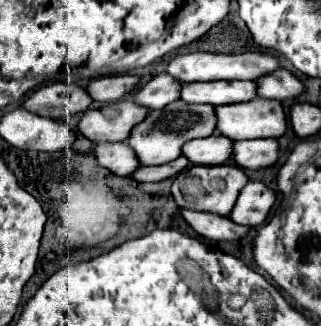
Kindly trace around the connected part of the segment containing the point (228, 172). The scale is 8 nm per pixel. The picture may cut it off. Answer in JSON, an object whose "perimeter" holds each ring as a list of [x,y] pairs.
{"perimeter":[[[193,164],[175,176],[173,186],[171,186],[171,194],[173,194],[173,200],[177,202],[179,208],[191,208],[191,210],[203,210],[203,212],[229,216],[229,212],[237,200],[239,190],[247,182],[249,182],[247,174],[235,164],[217,164],[217,166]]]}

